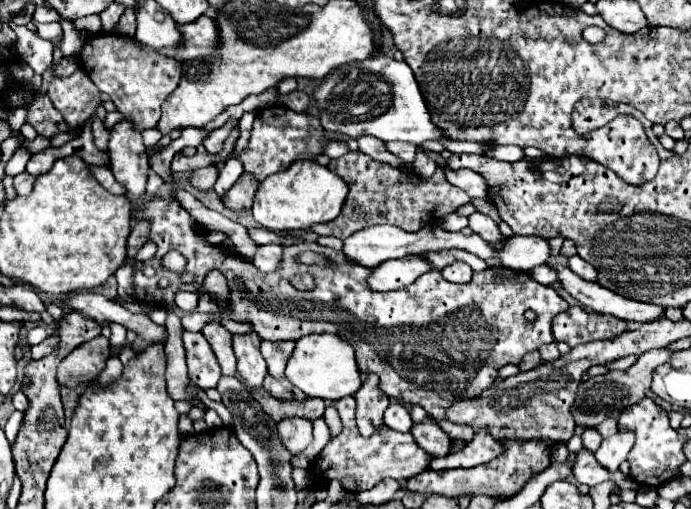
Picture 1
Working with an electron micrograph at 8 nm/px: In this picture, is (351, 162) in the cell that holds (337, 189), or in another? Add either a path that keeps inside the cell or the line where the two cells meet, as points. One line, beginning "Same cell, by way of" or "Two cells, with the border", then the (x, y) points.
Two cells, with the border (309, 230), (312, 225), (334, 221), (340, 215), (349, 193), (346, 181), (333, 171), (330, 171), (328, 166)

